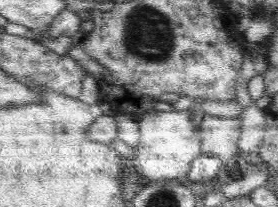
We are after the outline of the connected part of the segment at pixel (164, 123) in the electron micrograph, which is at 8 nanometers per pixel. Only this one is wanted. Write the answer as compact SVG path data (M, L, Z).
M157 111L142 116L138 123L139 144L134 147L131 157L136 172L151 181L186 177L191 163L201 154L201 133L194 126L194 121L187 118L187 112Z

